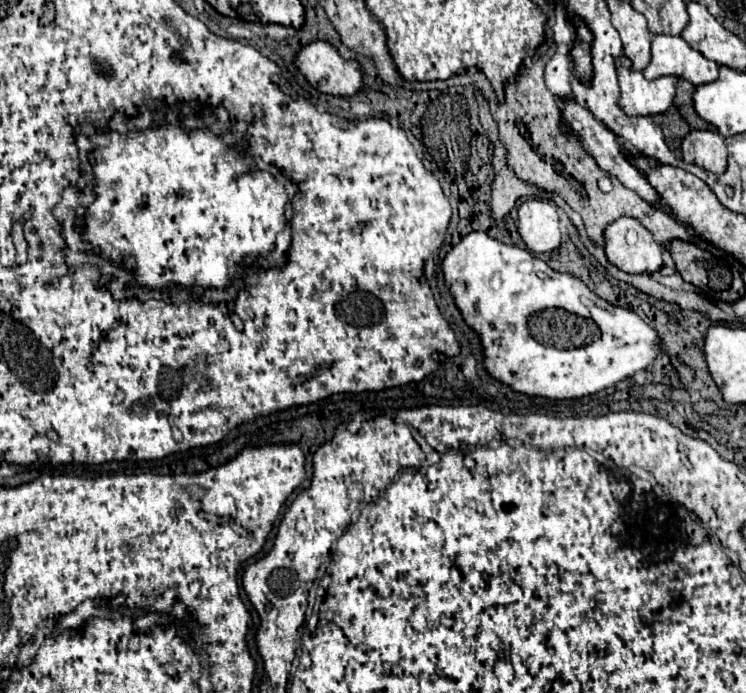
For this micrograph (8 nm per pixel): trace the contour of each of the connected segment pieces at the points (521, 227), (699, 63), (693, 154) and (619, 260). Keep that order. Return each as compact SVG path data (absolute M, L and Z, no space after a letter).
M544 200L524 202L518 208L518 232L532 252L552 252L560 244L556 208Z
M658 34L652 40L652 60L644 70L644 76L648 80L660 76L678 76L694 86L700 86L714 82L718 68L720 66L714 60L708 60L698 50L690 48L682 36Z
M692 130L682 142L684 162L696 164L708 172L724 174L726 172L726 142L718 132L710 130Z
M620 218L606 228L606 256L628 274L654 274L664 266L662 246L636 218Z

